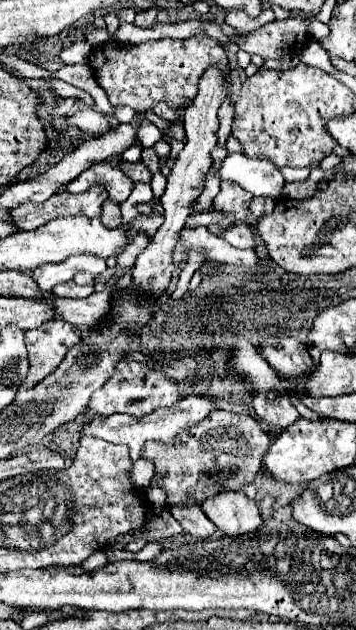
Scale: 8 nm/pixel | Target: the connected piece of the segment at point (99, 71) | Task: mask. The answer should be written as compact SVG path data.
M197 35L191 39L147 41L147 43L139 43L139 45L117 45L117 43L99 45L99 47L91 49L89 65L93 69L93 77L95 77L97 85L107 93L109 101L113 105L127 105L135 111L147 111L147 109L153 109L157 103L165 103L169 109L183 113L185 107L189 107L193 103L193 99L197 95L199 79L205 73L205 69L211 65L217 65L225 73L228 83L231 84L231 69L225 49L207 35Z

